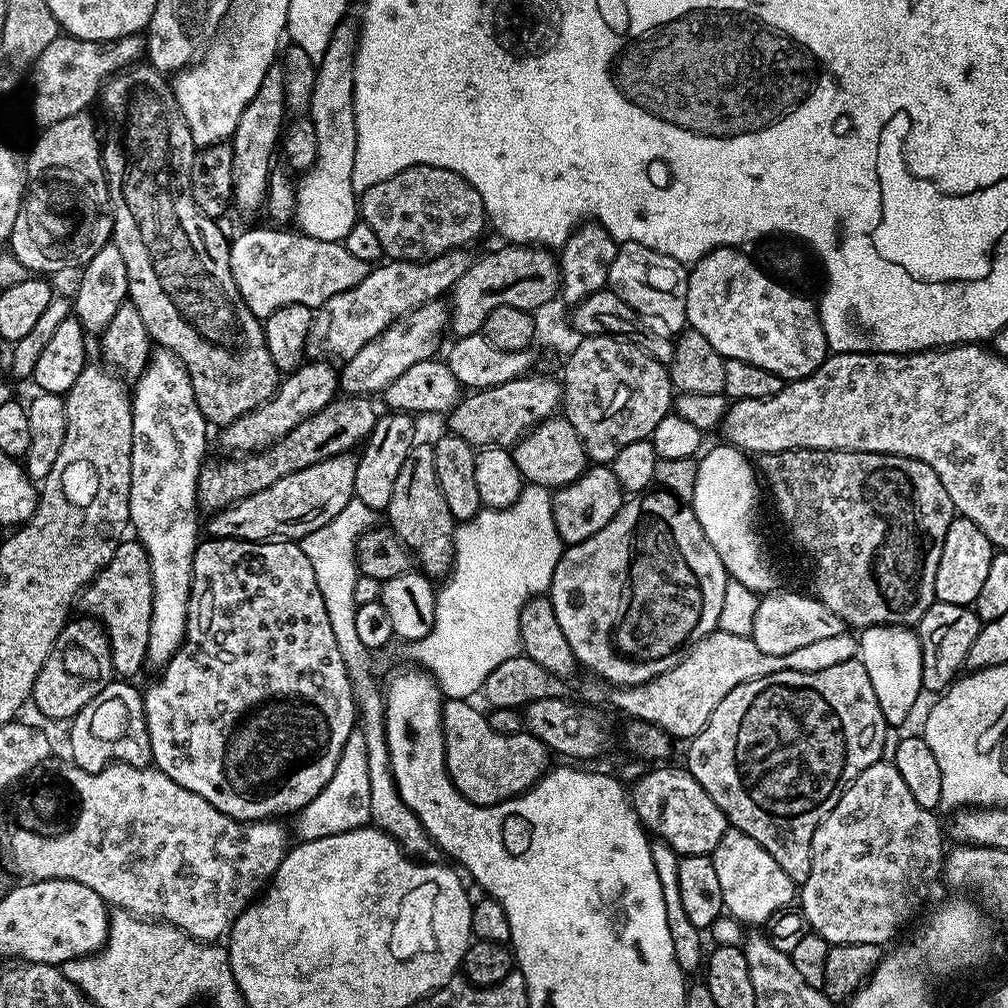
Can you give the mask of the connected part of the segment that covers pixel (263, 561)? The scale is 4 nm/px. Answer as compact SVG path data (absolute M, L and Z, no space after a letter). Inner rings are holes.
M208 538L205 541L205 544L204 541L197 543L196 553L192 555L192 589L188 595L188 630L184 637L184 643L168 659L167 664L159 669L160 681L153 688L144 688L142 692L144 717L150 734L152 764L162 774L166 774L166 778L174 778L174 782L178 782L178 786L186 786L186 790L206 798L206 802L210 802L210 806L222 810L222 814L233 816L235 820L241 822L246 820L266 820L279 817L281 815L279 812L299 813L301 808L305 808L324 789L326 782L330 782L330 778L334 774L334 766L338 766L338 758L342 754L342 746L346 746L350 734L358 724L358 701L352 693L352 683L348 677L346 662L342 662L342 654L338 654L338 641L334 638L334 630L330 627L330 618L326 615L326 602L322 602L322 590L318 590L318 578L314 578L314 566L310 566L310 558L306 558L306 554L300 549L299 543L295 540L217 540Z

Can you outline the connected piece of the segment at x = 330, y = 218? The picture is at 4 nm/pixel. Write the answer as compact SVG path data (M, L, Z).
M345 18L339 21L316 74L310 118L318 133L319 156L313 168L299 177L296 184L294 224L299 231L322 242L343 242L350 226L358 223L358 194L354 190L354 70L356 47L360 44L360 24Z

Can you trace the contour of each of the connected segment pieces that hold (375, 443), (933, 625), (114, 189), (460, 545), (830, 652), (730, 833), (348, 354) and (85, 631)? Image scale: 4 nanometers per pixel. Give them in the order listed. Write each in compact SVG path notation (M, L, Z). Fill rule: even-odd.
M388 410L379 417L376 428L368 435L358 452L356 473L354 474L355 499L366 502L374 510L387 509L390 497L394 495L394 478L406 462L406 454L418 443L416 424L407 412Z
M934 603L922 614L918 625L922 650L923 691L943 693L961 675L967 654L978 637L982 621L967 604Z
M140 62L131 68L125 68L116 73L111 80L105 83L102 89L102 104L104 112L108 115L108 136L102 140L102 155L104 158L104 173L108 175L108 193L112 199L112 239L111 243L118 246L122 258L126 262L126 278L128 279L128 300L142 314L142 322L146 326L149 337L154 338L157 345L163 346L167 351L174 353L184 364L190 378L190 386L194 387L194 398L202 410L205 420L212 426L223 426L234 422L242 414L254 410L262 402L266 402L276 392L276 386L282 379L279 368L274 366L274 358L270 358L270 350L266 346L264 325L242 302L242 294L234 282L233 271L230 269L229 250L231 241L225 236L223 230L215 219L210 218L198 208L193 194L193 168L197 161L198 149L190 135L190 128L186 118L182 115L177 98L172 93L172 84L169 77L159 68L153 68L151 63Z
M525 483L524 489L518 494L518 498L510 506L505 508L486 508L481 507L477 516L463 521L457 527L454 537L454 547L452 549L452 566L443 581L444 585L439 585L436 594L436 609L434 610L434 622L430 634L426 634L426 638L421 640L413 640L407 645L409 661L415 662L425 672L435 678L436 684L439 686L441 693L448 698L472 698L472 695L479 693L484 687L486 678L490 674L490 670L494 670L494 666L498 666L501 662L506 662L506 658L514 658L521 655L520 647L520 615L522 614L522 606L533 596L547 593L552 587L552 575L560 561L562 551L562 541L558 530L554 526L554 510L552 509L552 492L549 489L538 486L537 484Z
M717 630L691 645L680 656L678 666L641 684L613 687L608 700L618 711L625 712L628 718L656 724L663 732L668 733L677 741L687 742L704 729L710 714L714 714L714 710L718 710L718 702L722 702L722 698L726 698L726 694L730 694L730 690L734 690L734 686L738 686L742 682L769 676L771 672L826 670L829 666L838 666L838 662L857 659L858 640L855 635L851 636L851 634L853 635L851 631L846 630L842 634L834 634L834 638L818 638L818 642L810 642L810 646L802 646L802 650L794 650L790 654L762 654L762 650L758 650L758 646L754 646L754 642L749 637Z
M729 827L722 834L722 842L718 842L710 855L722 886L727 915L741 924L767 925L775 912L793 903L798 892L797 884L788 877L786 870L782 870L782 866L778 866L778 862L774 862L774 858L770 858L770 854L766 854L766 850L762 850L762 846L758 846L758 842L754 842L754 838L750 838L750 834L742 834L737 828Z
M467 247L454 248L435 256L433 260L394 260L380 262L356 286L334 294L312 318L312 332L308 335L307 355L329 362L343 362L354 358L366 342L382 334L395 320L431 300L441 299L466 274L470 263Z
M81 616L64 625L38 678L32 687L31 701L37 710L52 720L70 720L86 706L114 678L112 648L109 646L107 632L93 617Z

